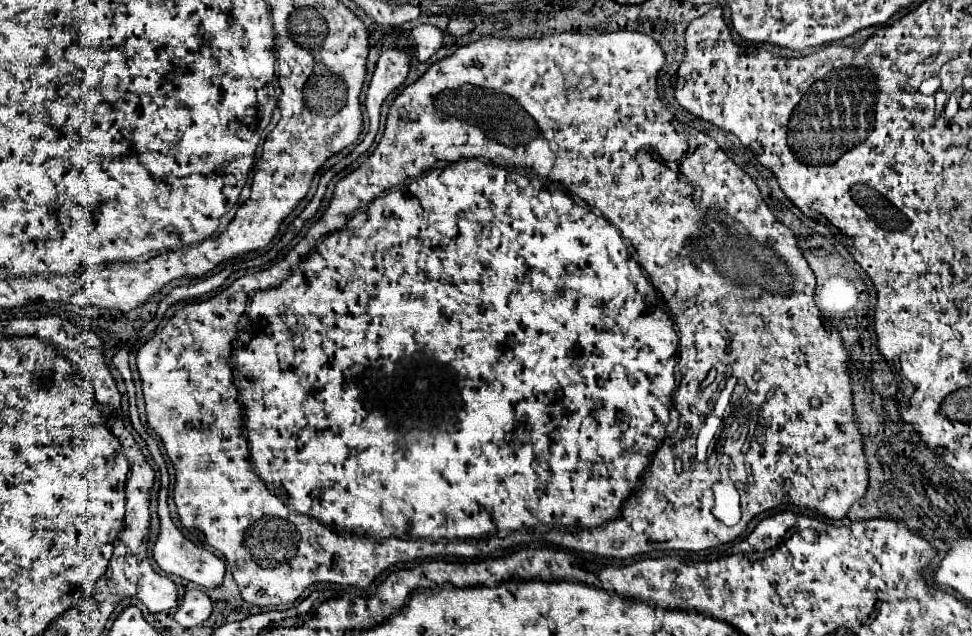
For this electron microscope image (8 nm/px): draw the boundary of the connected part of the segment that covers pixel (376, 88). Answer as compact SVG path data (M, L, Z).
M388 50L378 58L374 76L370 80L368 86L368 94L366 94L366 112L368 112L368 120L370 120L370 130L364 136L364 140L356 146L354 152L350 152L342 162L338 162L336 166L332 166L328 172L324 172L320 176L320 184L318 184L318 192L314 196L314 214L322 202L322 192L326 190L328 180L332 178L332 174L336 174L338 170L342 170L344 166L348 166L352 160L356 160L362 152L366 152L370 148L370 144L374 142L374 136L378 132L378 120L380 120L380 108L384 104L384 100L388 98L388 94L392 94L404 80L408 74L408 64L410 64L410 56L406 52L400 50Z

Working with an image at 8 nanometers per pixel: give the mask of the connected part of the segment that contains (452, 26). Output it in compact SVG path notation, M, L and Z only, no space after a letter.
M452 20L448 24L448 30L446 32L454 34L454 36L462 36L462 34L468 34L472 28L474 28L474 24L468 22L468 20Z

